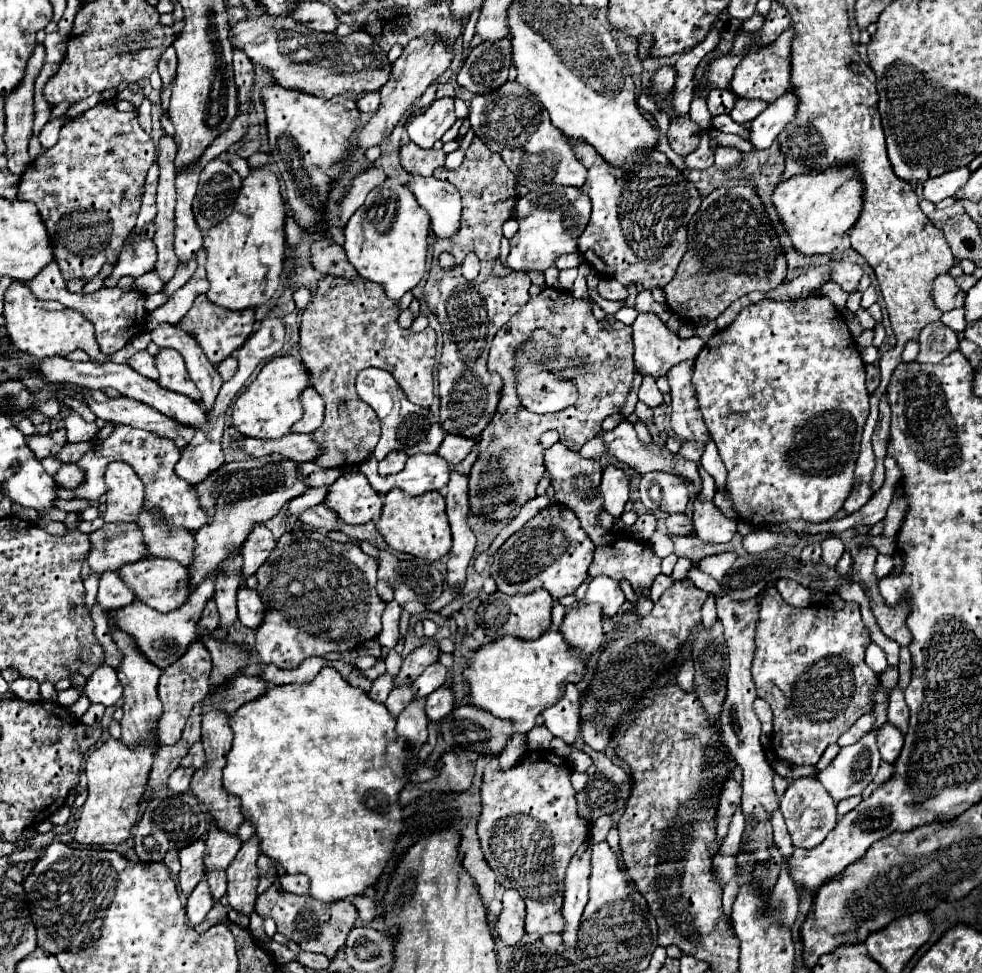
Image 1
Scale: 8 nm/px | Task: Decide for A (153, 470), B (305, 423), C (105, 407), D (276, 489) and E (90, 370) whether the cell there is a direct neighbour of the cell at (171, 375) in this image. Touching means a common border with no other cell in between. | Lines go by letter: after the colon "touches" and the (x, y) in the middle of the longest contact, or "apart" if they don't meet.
A: apart
B: apart
C: apart
D: apart
E: touches (176, 392)

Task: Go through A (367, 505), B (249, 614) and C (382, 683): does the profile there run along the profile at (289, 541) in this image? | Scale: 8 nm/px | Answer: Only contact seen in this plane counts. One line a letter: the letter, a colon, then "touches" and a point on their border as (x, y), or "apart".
A: apart
B: touches (264, 607)
C: apart

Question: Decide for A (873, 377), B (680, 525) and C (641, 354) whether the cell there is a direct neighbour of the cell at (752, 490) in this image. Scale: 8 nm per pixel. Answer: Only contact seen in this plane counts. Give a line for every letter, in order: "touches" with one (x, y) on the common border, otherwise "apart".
A: touches (865, 381)
B: apart
C: touches (700, 350)

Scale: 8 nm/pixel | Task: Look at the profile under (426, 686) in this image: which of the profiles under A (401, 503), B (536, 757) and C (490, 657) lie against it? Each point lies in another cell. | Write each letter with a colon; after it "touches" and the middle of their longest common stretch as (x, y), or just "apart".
A: apart
B: apart
C: apart

